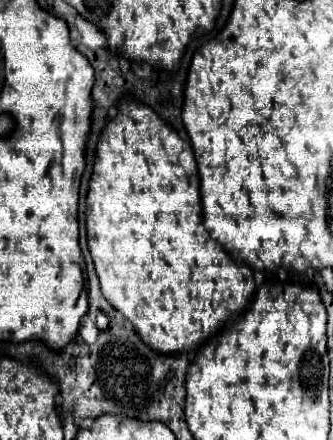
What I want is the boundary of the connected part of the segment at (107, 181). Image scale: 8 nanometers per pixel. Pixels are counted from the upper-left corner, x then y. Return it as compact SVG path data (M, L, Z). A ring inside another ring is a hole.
M126 98L120 102L118 112L114 118L108 118L104 124L104 130L100 132L98 144L96 144L96 154L94 154L94 170L90 178L90 188L88 188L88 198L86 198L86 238L88 238L88 250L92 254L96 274L100 278L100 288L106 300L120 310L136 328L136 332L142 336L142 340L154 348L156 352L182 352L186 348L198 348L204 344L210 336L214 336L232 316L240 314L246 310L250 300L254 298L256 284L252 276L252 268L248 264L236 262L234 256L228 256L216 240L208 234L208 230L202 224L202 206L200 206L200 178L198 178L198 168L196 160L190 148L190 142L180 138L174 128L166 120L162 120L150 106L142 104L136 98Z

